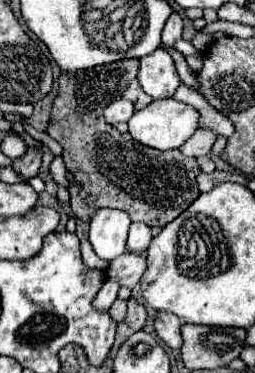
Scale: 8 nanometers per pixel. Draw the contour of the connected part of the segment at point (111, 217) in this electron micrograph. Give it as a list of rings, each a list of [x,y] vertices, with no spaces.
[[[96,209],[96,213],[90,217],[88,237],[100,259],[112,261],[126,253],[130,223],[130,215],[120,209]]]

